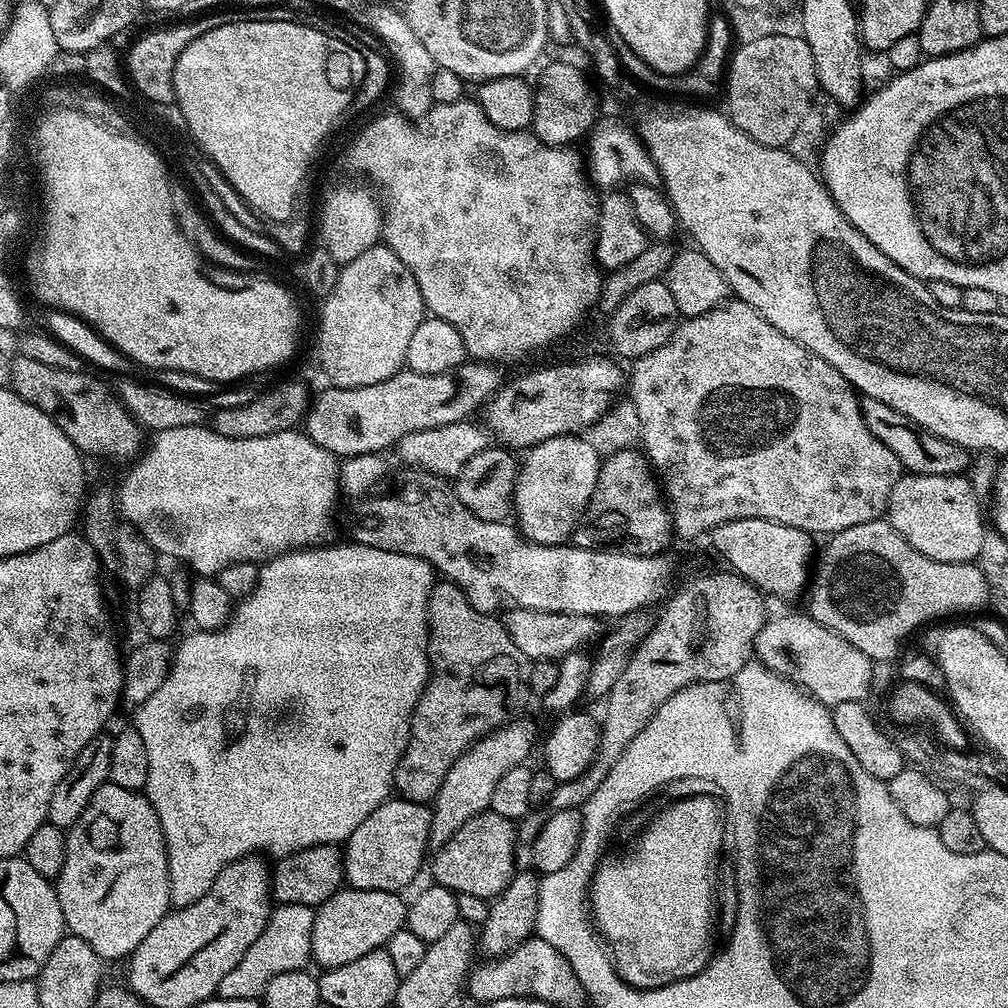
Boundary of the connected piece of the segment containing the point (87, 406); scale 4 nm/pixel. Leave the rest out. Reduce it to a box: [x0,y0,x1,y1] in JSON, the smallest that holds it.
[12,354,146,462]

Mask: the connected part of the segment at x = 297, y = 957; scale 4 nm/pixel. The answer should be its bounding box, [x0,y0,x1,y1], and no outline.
[217,904,316,1000]

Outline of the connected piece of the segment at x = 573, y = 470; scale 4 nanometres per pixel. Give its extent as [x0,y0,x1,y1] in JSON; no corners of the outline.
[514,434,602,544]

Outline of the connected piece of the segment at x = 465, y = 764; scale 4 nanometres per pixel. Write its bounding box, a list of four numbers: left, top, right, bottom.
[428,718,537,850]

